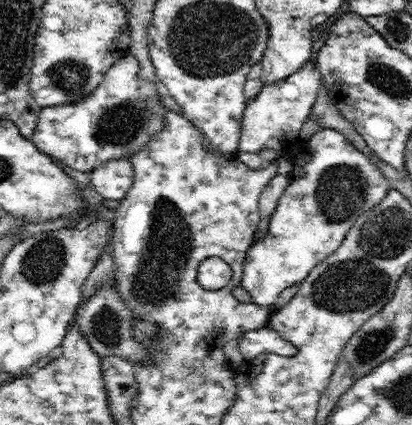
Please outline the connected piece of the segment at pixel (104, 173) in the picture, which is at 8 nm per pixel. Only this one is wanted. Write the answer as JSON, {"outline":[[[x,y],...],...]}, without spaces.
{"outline":[[[128,158],[110,159],[90,172],[90,186],[104,200],[122,200],[132,187],[134,172]]]}

